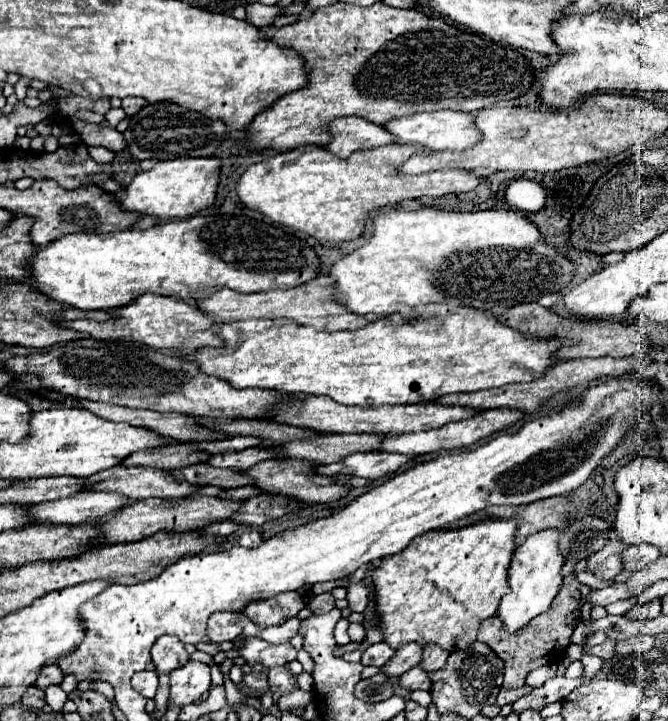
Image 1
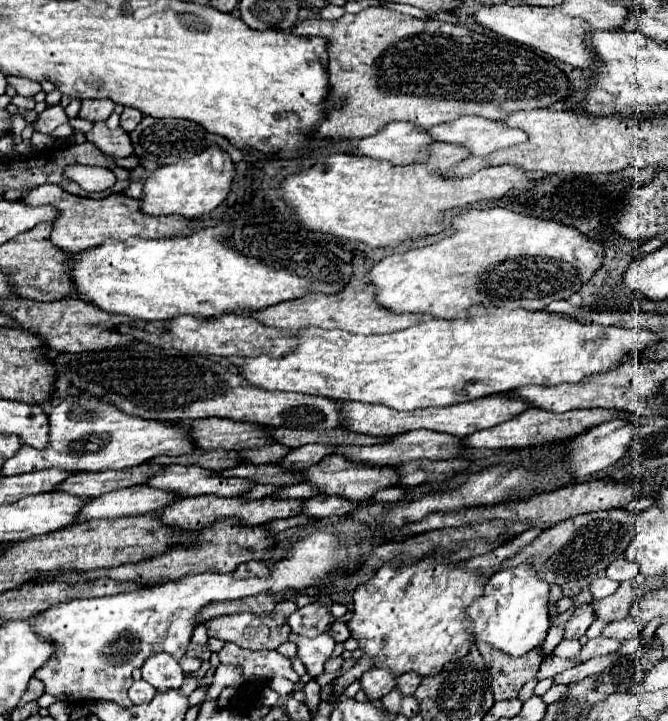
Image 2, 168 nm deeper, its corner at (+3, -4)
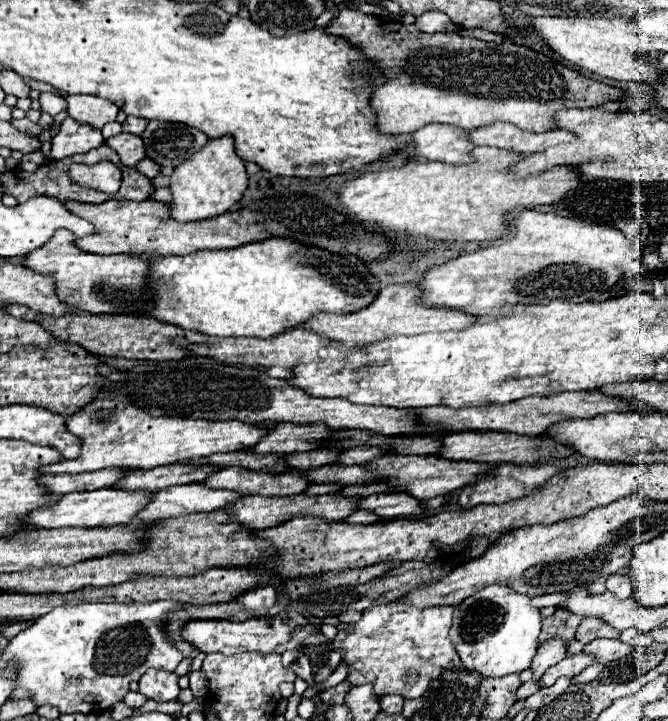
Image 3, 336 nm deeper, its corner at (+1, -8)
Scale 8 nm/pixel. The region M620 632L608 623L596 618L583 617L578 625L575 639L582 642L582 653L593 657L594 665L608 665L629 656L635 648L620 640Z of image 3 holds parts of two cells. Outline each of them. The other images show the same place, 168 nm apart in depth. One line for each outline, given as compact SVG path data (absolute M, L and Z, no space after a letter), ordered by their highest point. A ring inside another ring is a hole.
M583 617L578 625L575 639L586 645L596 641L597 638L619 639L620 634L608 623L601 622L596 618Z
M597 638L584 645L582 653L593 657L594 665L608 665L622 657L629 656L635 648L620 639Z

